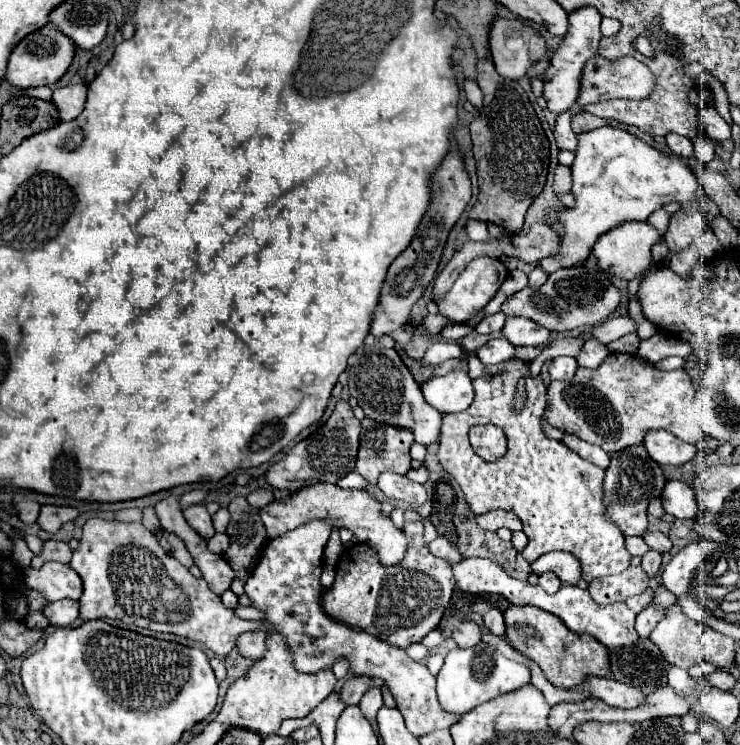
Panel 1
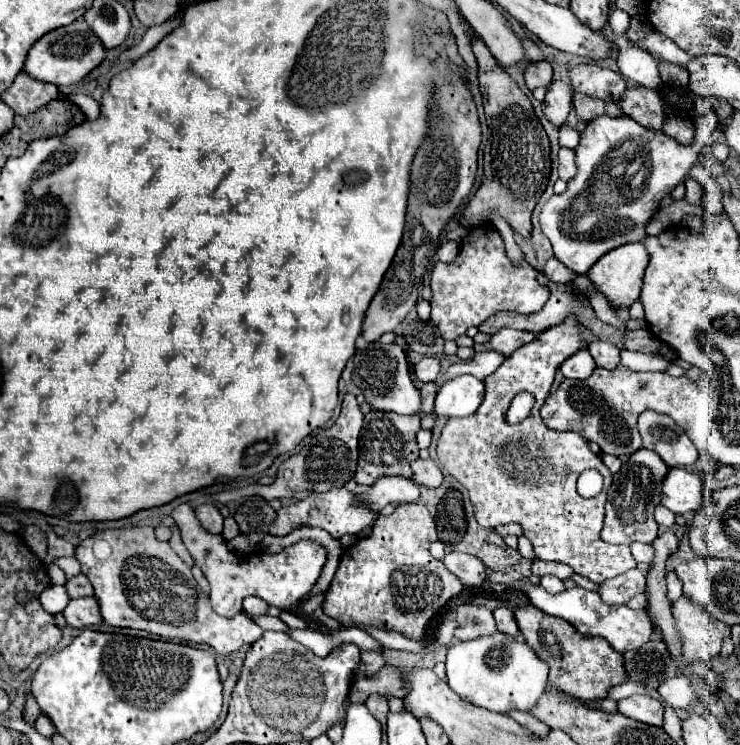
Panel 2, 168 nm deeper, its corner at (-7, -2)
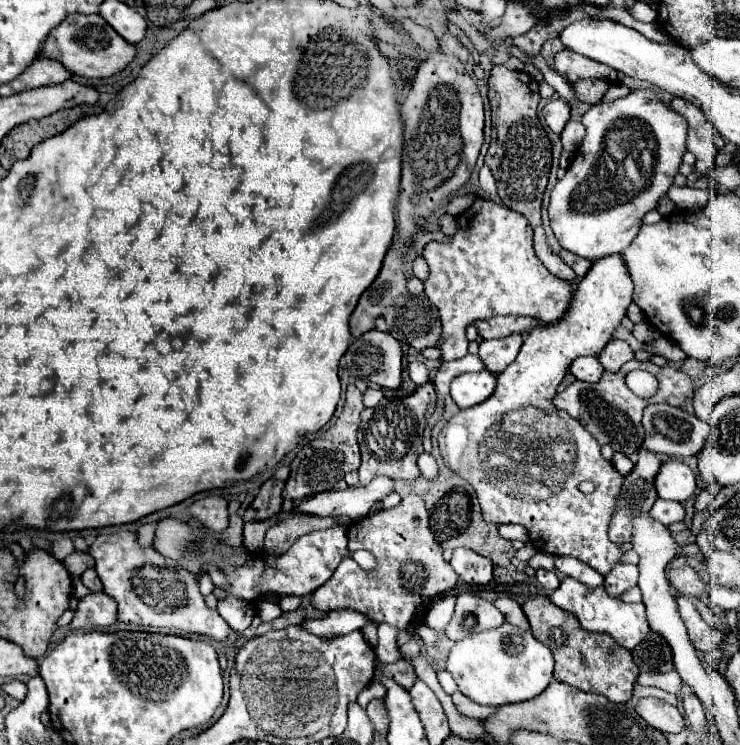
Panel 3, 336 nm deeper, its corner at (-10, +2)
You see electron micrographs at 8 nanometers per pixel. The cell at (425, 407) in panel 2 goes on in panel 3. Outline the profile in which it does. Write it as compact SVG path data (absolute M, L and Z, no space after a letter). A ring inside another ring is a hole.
M432 383L420 385L412 395L400 399L382 399L376 407L362 411L362 423L358 429L358 443L362 451L360 485L368 485L376 475L386 475L392 479L416 479L420 475L416 459L424 451L422 433L426 427L426 413L436 401Z

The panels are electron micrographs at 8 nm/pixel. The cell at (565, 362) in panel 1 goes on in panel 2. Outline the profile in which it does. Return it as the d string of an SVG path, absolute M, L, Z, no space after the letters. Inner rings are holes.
M587 349L575 353L573 357L569 357L563 365L561 365L561 373L567 377L567 379L587 379L591 377L591 373L595 371L595 361L593 357L589 355Z

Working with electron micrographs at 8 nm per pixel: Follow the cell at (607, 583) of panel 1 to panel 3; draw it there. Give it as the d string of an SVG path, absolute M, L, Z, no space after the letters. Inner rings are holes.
M618 563L604 581L604 589L612 597L620 597L624 591L638 585L638 567L632 563Z

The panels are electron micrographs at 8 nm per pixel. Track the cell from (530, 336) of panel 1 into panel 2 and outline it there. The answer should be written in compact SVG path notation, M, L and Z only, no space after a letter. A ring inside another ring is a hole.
M501 329L501 331L497 331L487 343L475 343L473 349L475 352L497 351L497 353L509 357L515 349L519 349L521 345L525 345L525 343L529 343L529 341L533 341L533 339L535 339L535 335L533 335L533 333L527 333L527 331Z

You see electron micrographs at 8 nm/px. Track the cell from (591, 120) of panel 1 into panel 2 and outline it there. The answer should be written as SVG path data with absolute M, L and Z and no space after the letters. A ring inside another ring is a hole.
M575 93L573 95L573 105L575 105L575 111L577 111L577 117L581 121L591 121L599 115L611 115L611 117L617 117L621 115L621 109L617 107L617 103L613 101L597 101L597 97L585 97L583 93Z

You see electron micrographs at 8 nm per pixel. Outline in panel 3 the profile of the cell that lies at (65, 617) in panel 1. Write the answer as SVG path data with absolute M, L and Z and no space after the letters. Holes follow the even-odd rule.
M88 593L80 599L74 619L70 623L72 629L92 629L92 627L108 627L116 623L116 601L106 593Z

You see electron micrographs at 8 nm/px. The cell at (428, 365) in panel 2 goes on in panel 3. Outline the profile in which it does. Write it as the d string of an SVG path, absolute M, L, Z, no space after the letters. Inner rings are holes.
M412 361L408 365L408 373L410 373L410 379L416 383L416 385L424 385L428 381L428 369L422 361Z

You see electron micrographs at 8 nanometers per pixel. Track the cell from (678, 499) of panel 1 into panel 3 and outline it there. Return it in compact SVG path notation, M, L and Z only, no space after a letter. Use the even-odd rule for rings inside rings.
M670 459L662 463L660 473L656 475L656 491L662 499L682 503L694 495L696 475L684 461Z

